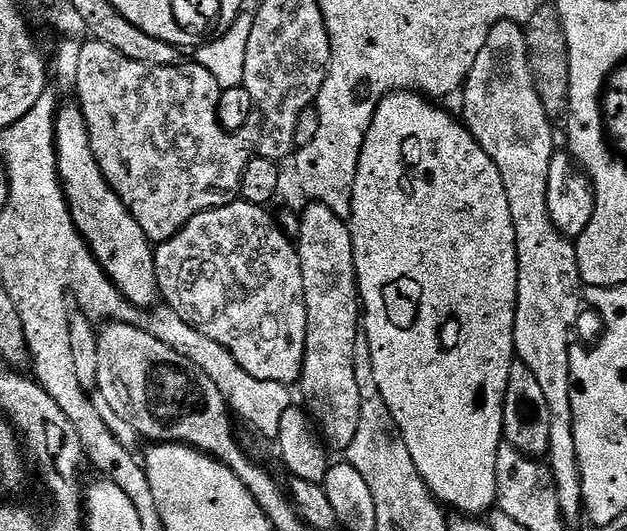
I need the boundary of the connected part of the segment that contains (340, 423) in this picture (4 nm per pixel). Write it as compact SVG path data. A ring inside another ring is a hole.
M311 203L300 212L301 236L295 239L297 255L301 259L303 293L305 294L305 316L307 337L305 356L299 380L301 395L305 398L304 410L319 428L320 434L337 451L350 450L353 437L358 436L357 426L361 423L361 400L363 392L357 384L357 371L353 368L353 354L357 351L359 337L359 292L353 270L353 237L346 220L340 219L329 207Z

